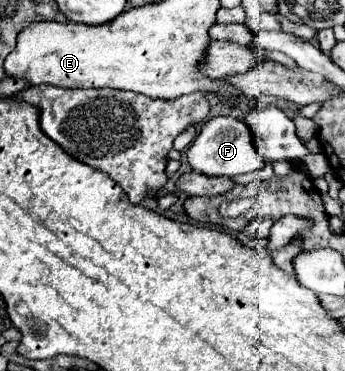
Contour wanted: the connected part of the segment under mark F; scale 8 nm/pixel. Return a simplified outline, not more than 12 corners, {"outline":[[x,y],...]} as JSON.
{"outline":[[213,117],[187,151],[197,173],[259,171],[247,123]]}

